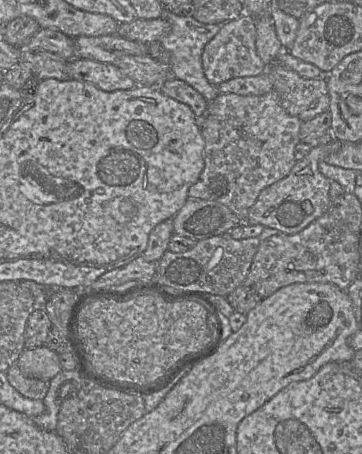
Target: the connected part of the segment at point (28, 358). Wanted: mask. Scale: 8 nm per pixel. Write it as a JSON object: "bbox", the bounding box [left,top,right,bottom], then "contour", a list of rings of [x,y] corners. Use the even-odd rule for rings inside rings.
{"bbox":[17,345,63,381],"contour":[[[45,345],[34,349],[24,349],[17,364],[24,375],[43,381],[50,381],[63,370],[59,355]]]}

